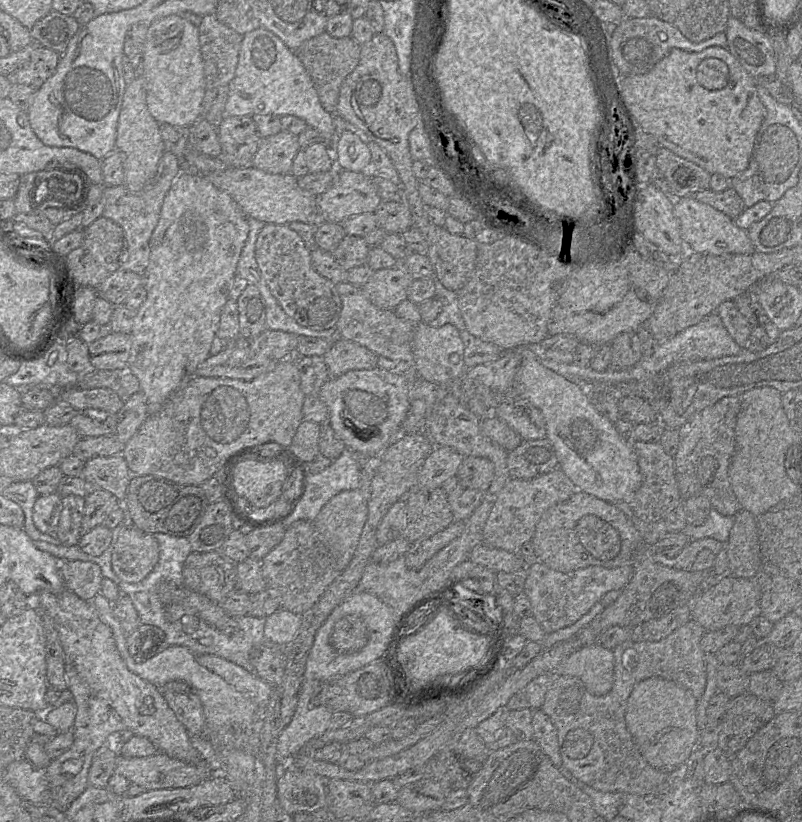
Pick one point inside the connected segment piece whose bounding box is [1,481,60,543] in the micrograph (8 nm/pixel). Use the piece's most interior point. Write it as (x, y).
(24, 493)

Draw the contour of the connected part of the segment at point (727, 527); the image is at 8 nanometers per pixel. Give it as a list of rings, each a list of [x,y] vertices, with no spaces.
[[[712,507],[706,521],[702,525],[686,524],[681,532],[691,540],[713,538],[726,545],[734,522],[734,516],[723,516]]]

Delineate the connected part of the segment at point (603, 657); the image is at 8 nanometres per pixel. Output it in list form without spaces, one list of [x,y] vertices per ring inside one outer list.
[[[597,641],[573,652],[564,659],[554,674],[580,679],[594,696],[607,694],[614,682],[614,655]]]

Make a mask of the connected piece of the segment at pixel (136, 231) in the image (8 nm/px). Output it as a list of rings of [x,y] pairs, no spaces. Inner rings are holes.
[[[165,151],[154,178],[141,190],[132,192],[122,184],[104,186],[103,216],[119,224],[125,235],[125,247],[120,256],[120,269],[143,275],[150,258],[150,239],[160,219],[164,198],[180,174],[180,163],[175,154]]]

